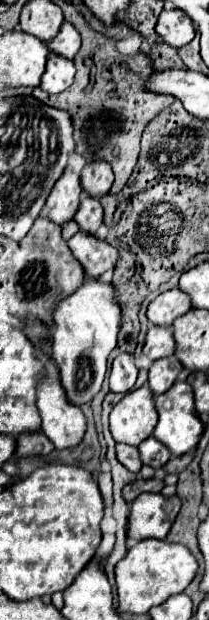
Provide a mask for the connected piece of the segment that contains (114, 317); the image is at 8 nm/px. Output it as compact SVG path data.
M103 277L85 279L83 287L57 303L53 323L53 359L59 365L61 383L69 401L83 405L91 401L101 389L107 369L107 355L117 345L117 333L121 329L121 307L115 285L107 283Z

